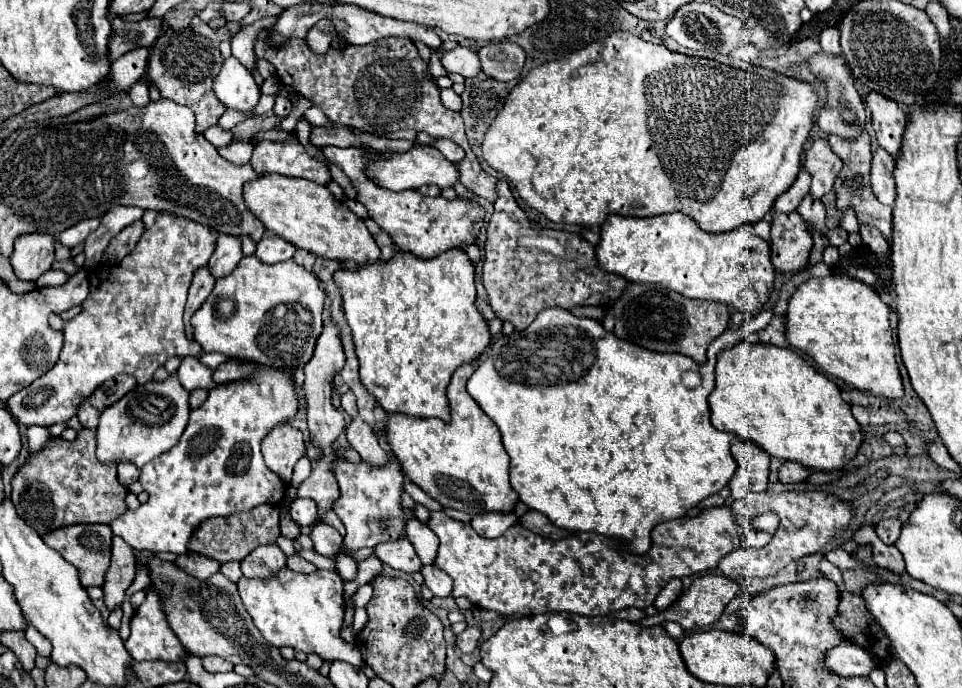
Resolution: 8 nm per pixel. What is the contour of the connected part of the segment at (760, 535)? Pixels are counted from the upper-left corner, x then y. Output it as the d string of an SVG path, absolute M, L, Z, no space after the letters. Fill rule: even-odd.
M748 527L742 537L742 547L764 547L764 545L768 545L770 539L772 539L772 535L758 531L754 527Z

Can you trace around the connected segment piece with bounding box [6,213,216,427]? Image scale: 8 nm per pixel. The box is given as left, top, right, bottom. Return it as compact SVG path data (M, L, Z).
M162 213L118 267L92 269L88 273L90 295L82 303L82 313L67 321L55 314L50 316L50 326L64 335L58 363L44 377L6 401L10 415L26 427L64 423L74 417L78 405L110 377L128 373L138 379L138 385L146 385L170 355L200 357L202 349L194 339L186 337L182 315L192 273L208 263L214 245L216 237L208 227Z

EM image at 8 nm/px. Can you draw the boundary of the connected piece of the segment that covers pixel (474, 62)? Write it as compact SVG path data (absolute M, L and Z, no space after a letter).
M456 47L452 51L446 51L440 59L442 67L450 73L460 73L462 77L474 77L480 73L480 61L478 55L472 49Z

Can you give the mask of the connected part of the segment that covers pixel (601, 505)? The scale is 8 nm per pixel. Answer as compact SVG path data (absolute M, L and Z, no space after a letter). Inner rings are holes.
M544 309L532 321L532 325L528 329L514 331L512 335L500 337L498 341L494 341L490 345L490 349L486 351L486 355L482 357L482 361L478 363L472 377L468 379L466 387L468 387L468 393L472 395L472 399L498 425L498 429L502 433L502 443L506 447L506 453L510 455L510 483L512 483L512 489L518 493L522 503L526 503L530 509L536 509L536 511L544 513L560 529L574 531L574 533L580 533L580 531L600 533L608 539L614 539L620 545L620 549L624 549L626 553L644 555L644 553L648 553L648 547L652 543L650 533L656 525L684 517L690 509L698 507L702 499L720 493L728 485L728 481L732 479L732 475L738 467L732 453L730 453L730 443L732 443L734 435L726 433L726 431L716 431L716 427L712 427L706 397L714 389L715 365L718 353L743 341L748 334L748 328L749 333L764 329L773 316L773 310L763 309L737 330L726 330L710 344L707 350L706 363L698 365L696 361L692 361L690 357L686 357L682 353L656 353L656 351L648 351L644 347L636 347L628 341L622 341L622 339L614 337L612 333L604 331L602 325L594 319L574 317L566 309ZM684 371L698 371L702 375L702 385L696 387L696 389L686 389L682 385L682 373Z

